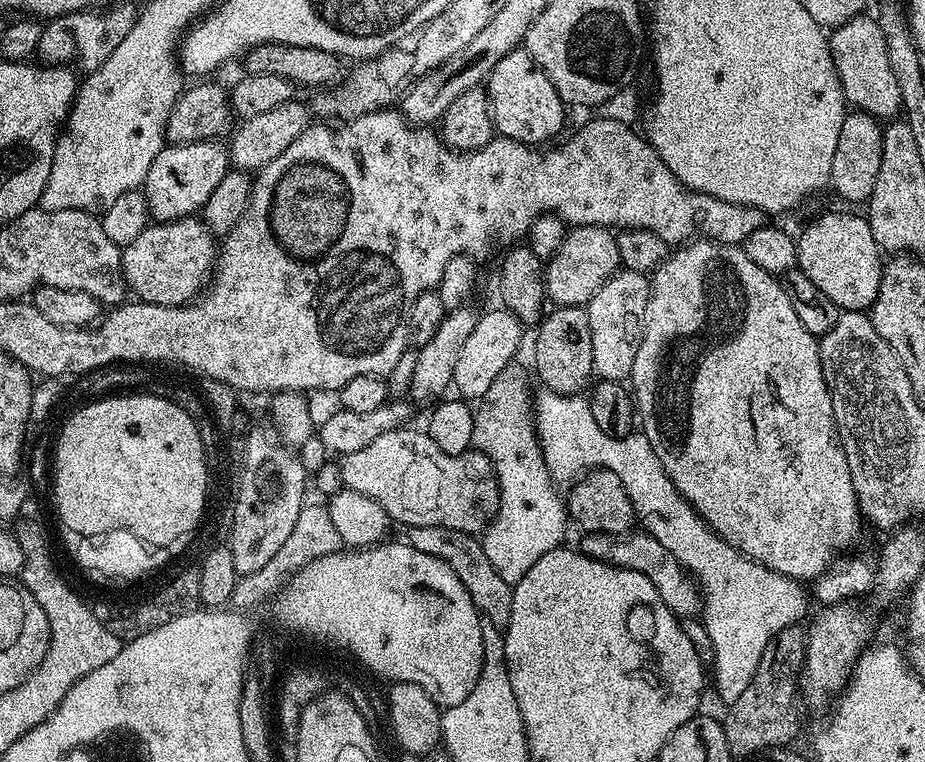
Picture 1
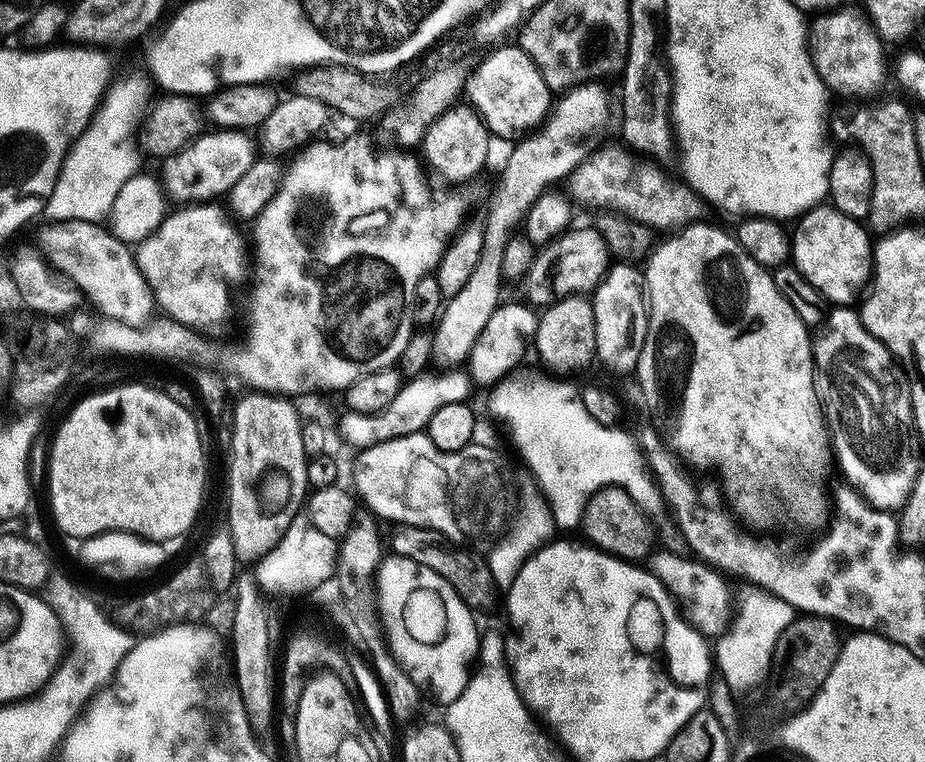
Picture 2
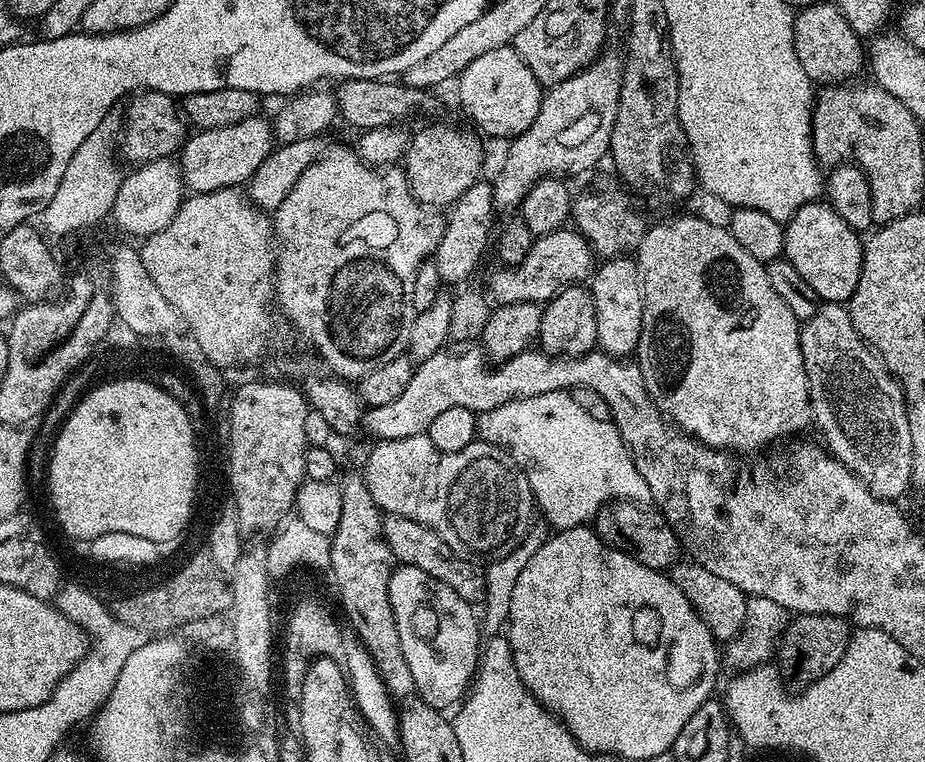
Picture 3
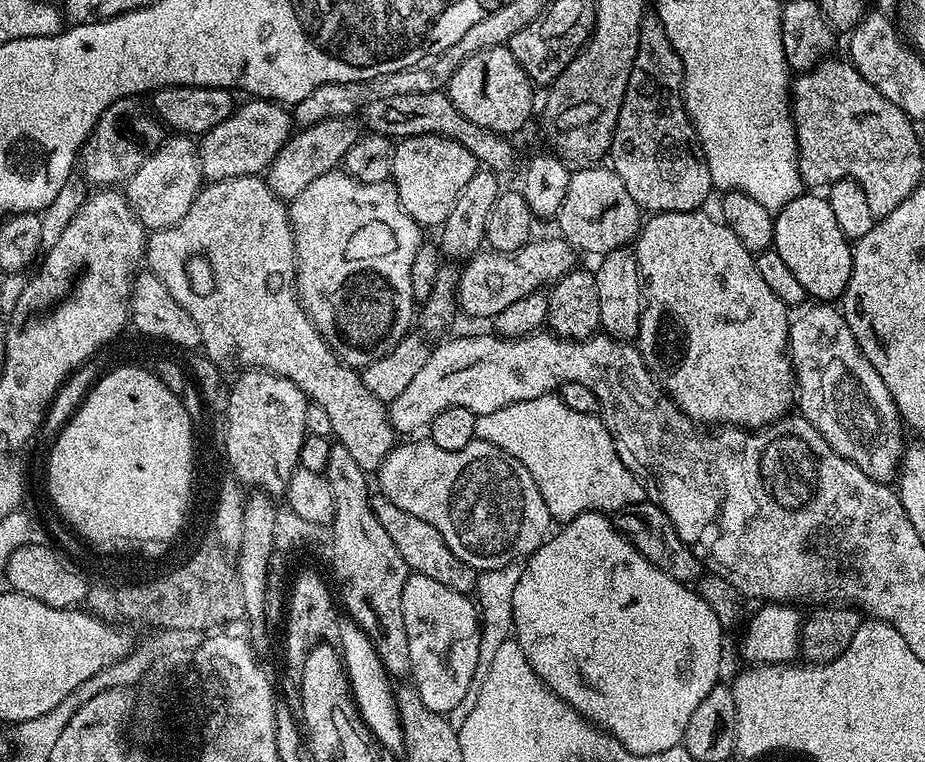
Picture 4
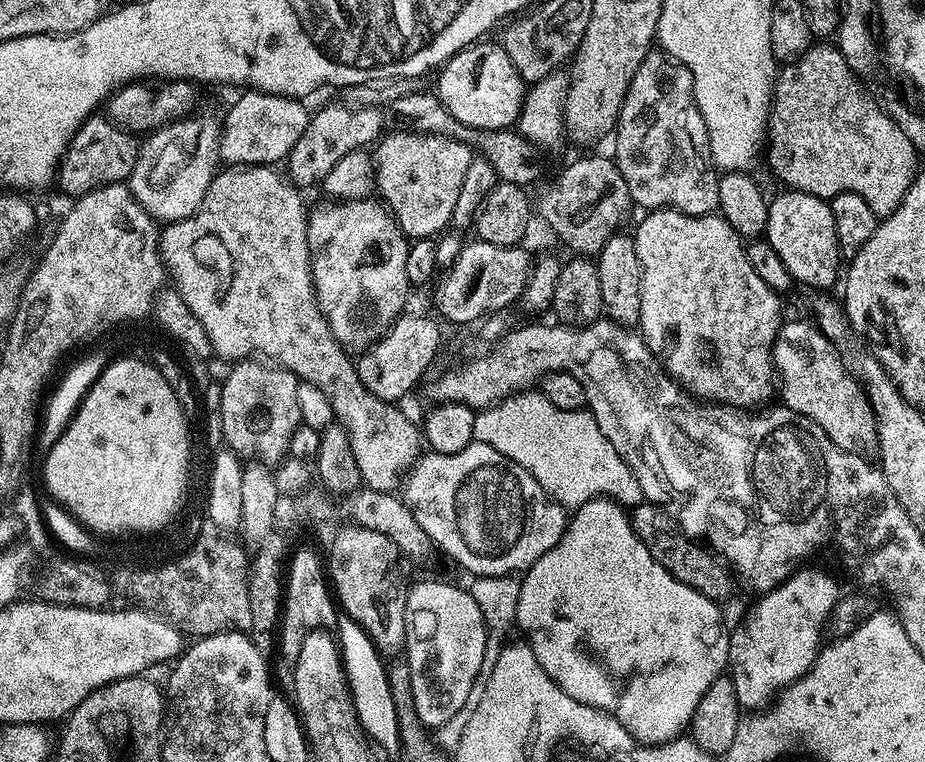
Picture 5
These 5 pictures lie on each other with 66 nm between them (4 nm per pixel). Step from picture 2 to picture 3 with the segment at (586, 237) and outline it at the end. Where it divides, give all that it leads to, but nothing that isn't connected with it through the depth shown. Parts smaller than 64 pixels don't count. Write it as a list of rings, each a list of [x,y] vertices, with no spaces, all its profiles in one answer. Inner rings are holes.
[[[565,226],[559,228],[557,232],[535,237],[532,241],[532,249],[520,264],[497,267],[497,272],[488,280],[487,291],[497,305],[518,302],[543,305],[569,284],[587,281],[594,272],[592,256],[594,257],[594,249],[588,239],[581,232]]]

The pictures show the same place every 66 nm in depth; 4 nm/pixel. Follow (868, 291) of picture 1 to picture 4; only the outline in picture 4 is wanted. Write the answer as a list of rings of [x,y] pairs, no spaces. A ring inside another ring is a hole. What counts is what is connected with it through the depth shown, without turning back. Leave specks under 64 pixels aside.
[[[820,194],[795,196],[774,216],[774,250],[790,266],[791,272],[802,282],[809,297],[820,302],[836,302],[841,299],[852,273],[853,245],[842,234],[830,210],[827,199]]]

